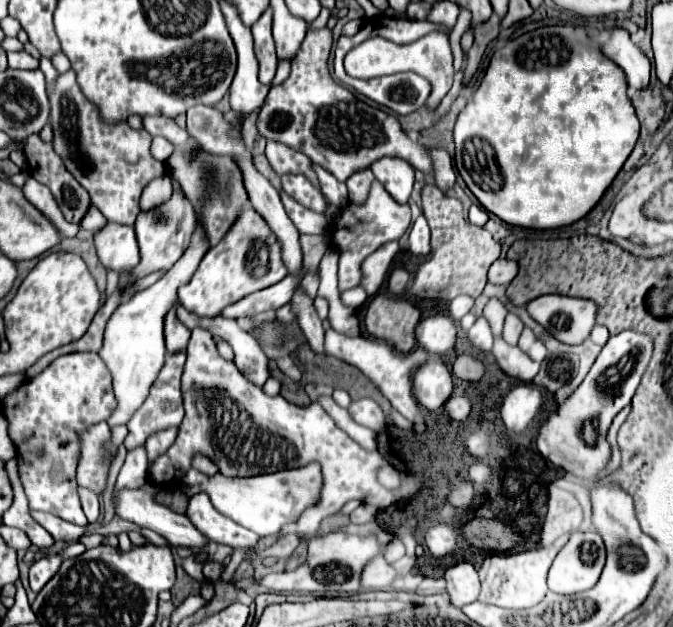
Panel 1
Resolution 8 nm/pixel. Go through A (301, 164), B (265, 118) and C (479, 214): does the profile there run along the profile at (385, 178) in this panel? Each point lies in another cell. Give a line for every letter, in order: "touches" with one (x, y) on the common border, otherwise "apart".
A: apart
B: touches (393, 156)
C: apart

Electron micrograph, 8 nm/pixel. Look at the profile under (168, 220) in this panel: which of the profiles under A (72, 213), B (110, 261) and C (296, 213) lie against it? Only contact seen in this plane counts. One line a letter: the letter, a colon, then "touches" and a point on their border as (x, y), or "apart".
A: apart
B: touches (138, 253)
C: apart

